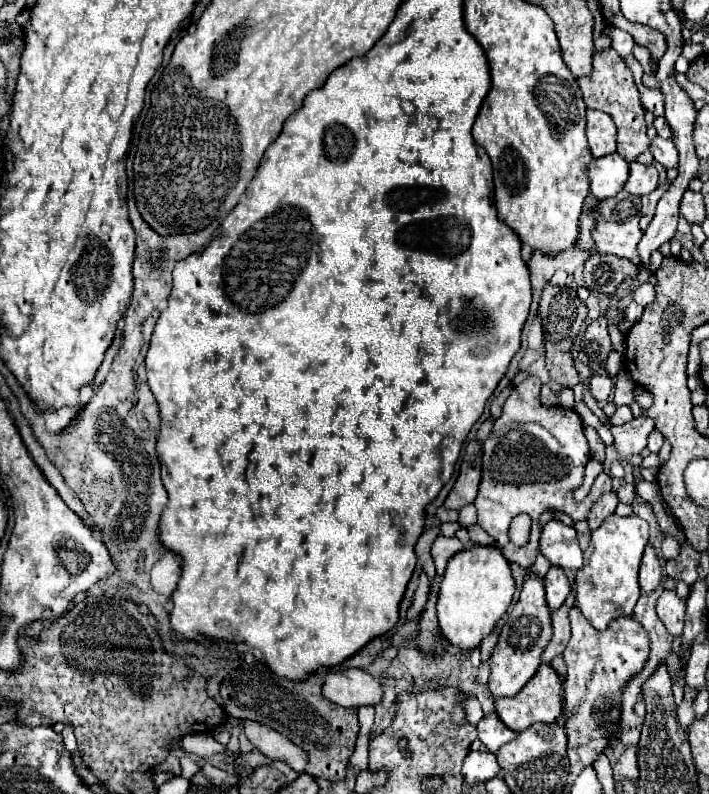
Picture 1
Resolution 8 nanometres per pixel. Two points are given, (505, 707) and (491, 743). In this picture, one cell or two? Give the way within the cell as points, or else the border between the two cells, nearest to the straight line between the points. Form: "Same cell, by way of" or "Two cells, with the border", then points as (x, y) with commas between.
Two cells, with the border (495, 711), (496, 714), (500, 717), (500, 720), (502, 720), (504, 724), (507, 724), (510, 730), (514, 730), (514, 732), (517, 733)

